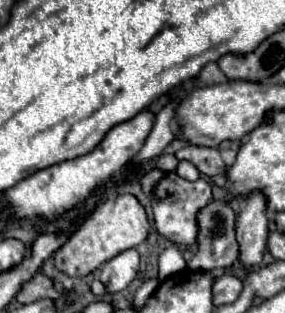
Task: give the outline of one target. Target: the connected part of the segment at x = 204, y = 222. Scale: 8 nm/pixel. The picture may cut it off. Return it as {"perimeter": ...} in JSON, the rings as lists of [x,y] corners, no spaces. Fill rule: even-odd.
{"perimeter":[[[214,200],[198,214],[198,252],[188,262],[190,270],[210,272],[214,268],[228,268],[238,258],[238,244],[234,238],[234,212],[228,204]]]}

